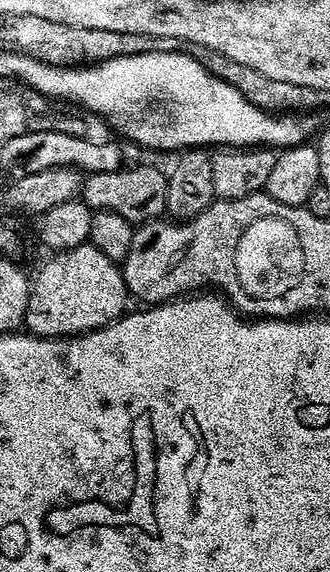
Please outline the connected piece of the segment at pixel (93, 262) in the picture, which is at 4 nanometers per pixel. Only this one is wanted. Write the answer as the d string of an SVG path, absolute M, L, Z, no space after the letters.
M88 242L73 250L56 252L50 258L52 260L33 276L31 297L29 298L25 321L26 331L30 335L50 336L52 338L83 335L85 338L89 338L89 332L112 324L128 311L129 293L123 281L122 267L107 258L93 243Z

